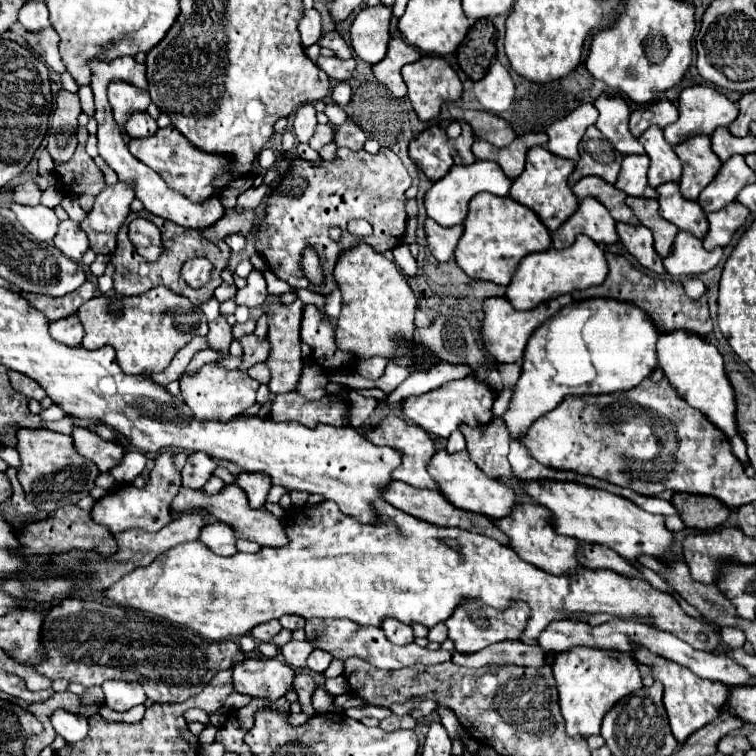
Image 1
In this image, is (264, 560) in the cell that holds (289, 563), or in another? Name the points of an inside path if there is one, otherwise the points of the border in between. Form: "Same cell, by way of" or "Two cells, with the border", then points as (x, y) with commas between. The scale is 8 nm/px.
Same cell, by way of (276, 561)

